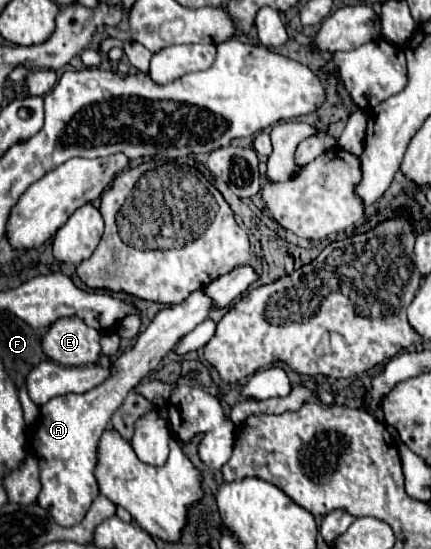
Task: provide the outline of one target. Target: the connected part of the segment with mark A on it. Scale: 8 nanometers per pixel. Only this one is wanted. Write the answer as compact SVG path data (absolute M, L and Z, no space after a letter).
M204 289L192 291L178 305L160 309L152 323L138 335L134 347L128 353L122 353L112 365L112 377L108 377L108 381L86 393L68 393L54 397L40 407L38 421L26 427L26 449L38 459L40 465L42 489L38 493L38 505L46 509L58 525L78 525L90 509L94 497L100 493L92 465L96 465L96 441L100 439L100 433L110 425L112 413L122 405L124 397L158 367L162 357L172 351L186 333L190 333L210 315L210 311L212 299Z

